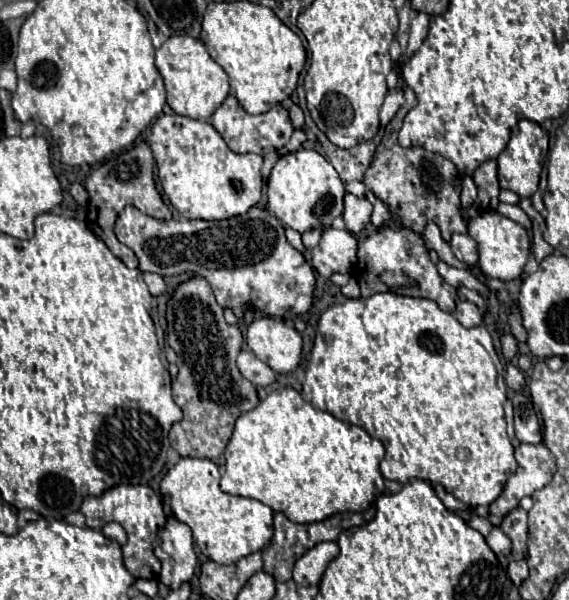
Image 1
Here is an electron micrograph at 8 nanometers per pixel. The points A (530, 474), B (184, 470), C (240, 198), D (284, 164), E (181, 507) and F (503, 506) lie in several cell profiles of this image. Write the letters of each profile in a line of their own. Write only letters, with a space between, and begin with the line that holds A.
A F
B E
C
D

